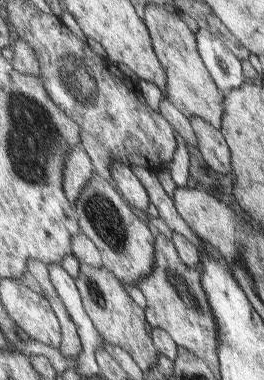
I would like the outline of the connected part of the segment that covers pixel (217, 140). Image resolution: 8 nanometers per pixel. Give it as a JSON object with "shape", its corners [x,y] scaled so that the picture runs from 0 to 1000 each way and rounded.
{"shape":[[[739,305],[716,316],[750,361],[746,387],[780,434],[833,461],[875,466],[883,455],[875,405],[841,350],[758,308]]]}

